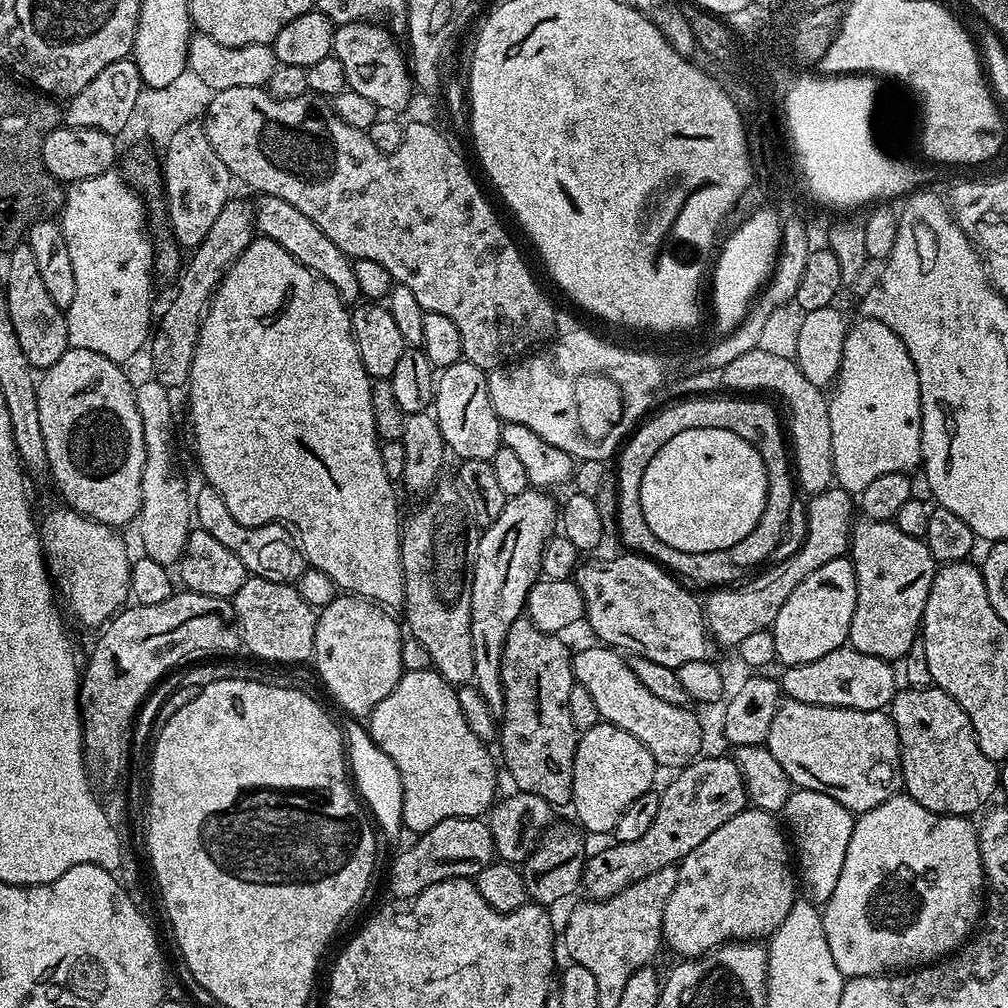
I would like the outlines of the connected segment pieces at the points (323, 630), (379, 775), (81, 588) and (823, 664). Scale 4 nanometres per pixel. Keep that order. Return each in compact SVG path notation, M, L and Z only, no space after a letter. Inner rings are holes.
M340 594L330 606L319 609L316 617L316 633L314 634L314 665L316 672L320 675L322 683L328 687L328 692L352 715L352 718L364 718L394 690L394 686L400 681L404 672L402 666L402 635L400 628L391 611L385 610L381 605L372 600L366 600L362 596L351 594Z
M352 722L349 728L343 729L343 733L346 745L346 763L350 769L351 779L354 781L355 791L358 793L359 799L370 809L370 816L375 827L381 833L384 831L388 838L395 838L404 822L402 818L402 778L398 774L398 766L394 766L394 762L390 762L390 758L377 746L372 733L363 723Z
M59 507L50 509L38 524L44 563L66 612L68 607L67 615L88 628L99 629L129 603L132 560L117 529L91 520L73 508Z
M851 646L838 650L830 650L830 654L822 654L822 658L814 658L814 662L789 664L783 669L784 673L778 676L780 691L787 699L806 702L810 706L830 706L831 708L853 708L867 712L879 712L891 705L892 697L898 691L898 672L891 663L882 658L874 658L874 654L862 654Z

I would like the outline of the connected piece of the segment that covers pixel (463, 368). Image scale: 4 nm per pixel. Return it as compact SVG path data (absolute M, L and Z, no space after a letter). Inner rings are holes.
M461 359L454 366L443 369L436 376L434 415L438 430L442 430L444 447L461 460L491 460L502 446L500 429L502 421L490 402L488 372Z

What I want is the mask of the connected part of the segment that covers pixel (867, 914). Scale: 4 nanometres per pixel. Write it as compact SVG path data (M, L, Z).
M906 794L891 796L882 806L855 817L838 886L822 908L826 942L830 942L834 966L845 978L915 970L945 959L969 939L986 907L980 838L972 822L967 816L943 816L926 810Z

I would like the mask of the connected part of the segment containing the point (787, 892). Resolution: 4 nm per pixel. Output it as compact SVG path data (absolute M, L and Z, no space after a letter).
M749 806L734 814L730 822L722 822L706 842L694 846L694 850L680 861L674 894L670 894L666 902L662 940L680 958L701 956L729 942L760 942L771 937L778 926L786 922L786 914L797 899L798 876L794 871L794 856L781 821L771 812Z

